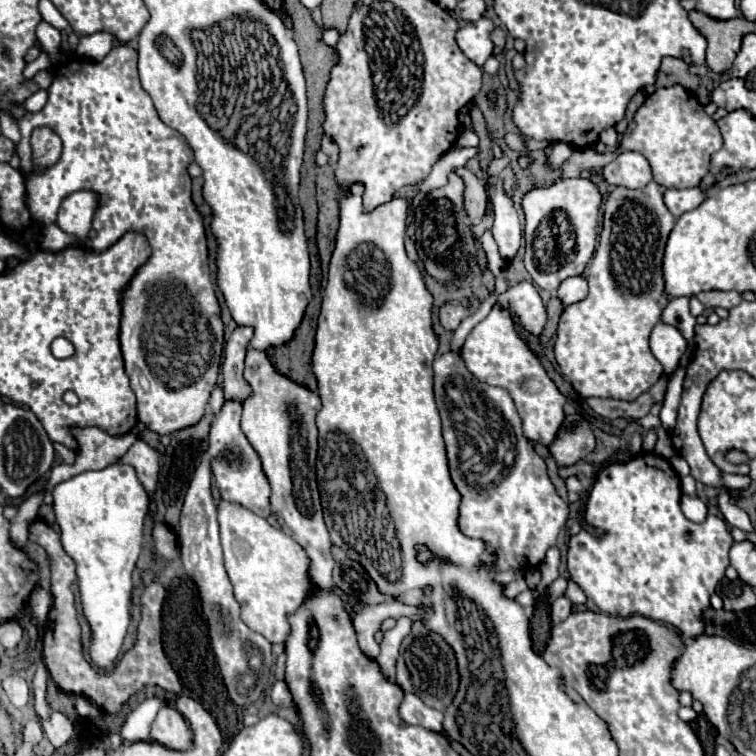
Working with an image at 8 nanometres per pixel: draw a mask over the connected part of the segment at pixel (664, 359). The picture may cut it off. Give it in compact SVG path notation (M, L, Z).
M659 322L651 332L651 352L663 366L663 376L671 376L681 356L687 350L687 340L681 336L681 332L675 326Z

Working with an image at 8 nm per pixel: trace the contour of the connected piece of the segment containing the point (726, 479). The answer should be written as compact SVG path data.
M723 474L723 484L733 490L733 488L745 488L749 486L749 476L739 476L739 474Z

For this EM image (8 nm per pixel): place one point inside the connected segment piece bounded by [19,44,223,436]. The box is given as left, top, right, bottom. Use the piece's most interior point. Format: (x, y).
(114, 143)

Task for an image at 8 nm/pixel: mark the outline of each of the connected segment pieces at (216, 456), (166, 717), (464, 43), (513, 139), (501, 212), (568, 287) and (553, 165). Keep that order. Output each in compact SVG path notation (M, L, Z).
M225 402L221 412L213 418L211 434L209 434L209 450L207 450L207 456L213 466L213 478L223 500L237 502L247 510L267 518L271 514L269 510L271 488L261 470L261 460L257 452L251 448L251 444L247 442L245 434L239 428L239 416L241 416L241 402Z
M163 706L151 724L151 742L173 750L187 750L191 746L191 730L183 716L171 706Z
M483 16L477 22L465 24L455 34L455 40L457 40L461 52L469 60L473 60L477 66L483 66L485 60L493 54L493 42L489 40L489 34L493 32L493 28L495 28L495 24Z
M507 132L507 134L505 134L505 144L507 144L511 150L519 152L519 154L525 152L525 142L523 142L523 138L521 138L517 132Z
M497 178L493 188L491 188L491 204L495 212L495 222L493 222L493 238L499 246L501 256L511 262L515 258L519 244L521 244L521 224L519 224L519 214L513 206L511 196L507 196L503 188L503 180Z
M571 276L561 282L557 288L557 296L565 306L571 306L587 296L587 280L583 276Z
M557 143L549 158L550 168L554 170L562 165L574 153L574 150L575 148L568 144Z

